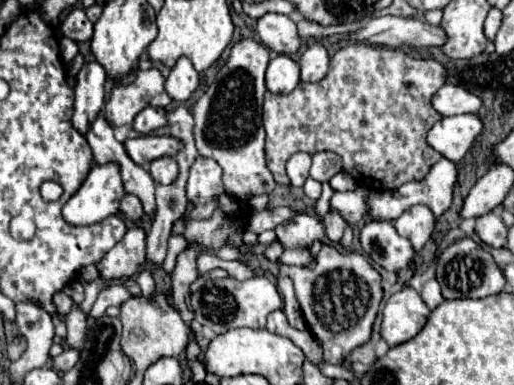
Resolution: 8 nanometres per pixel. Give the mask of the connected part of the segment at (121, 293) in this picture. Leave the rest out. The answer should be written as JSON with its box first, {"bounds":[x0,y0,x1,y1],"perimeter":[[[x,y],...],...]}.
{"bounds":[88,285,131,319],"perimeter":[[[109,285],[109,287],[101,289],[101,293],[99,293],[99,297],[97,297],[97,301],[95,301],[95,305],[89,311],[88,316],[94,319],[100,319],[105,315],[105,311],[109,305],[117,305],[119,307],[129,297],[131,297],[131,293],[129,293],[127,287],[123,287],[123,285]]]}

